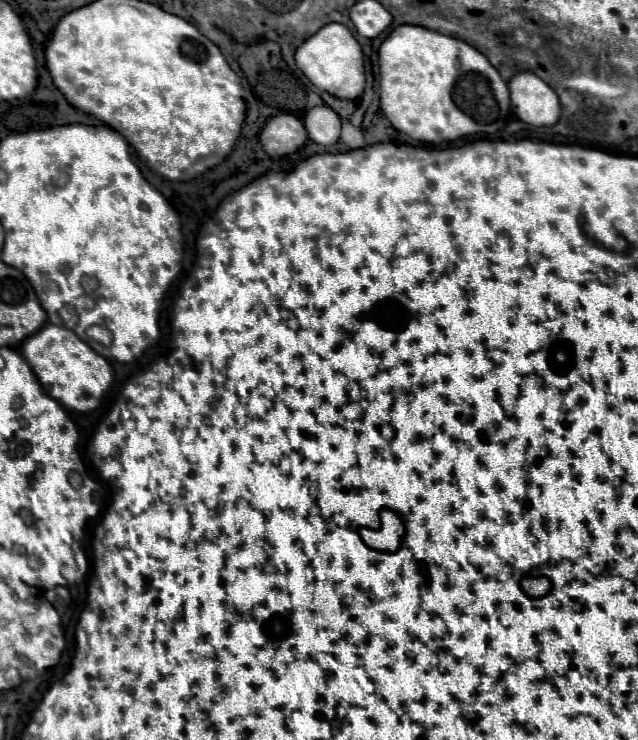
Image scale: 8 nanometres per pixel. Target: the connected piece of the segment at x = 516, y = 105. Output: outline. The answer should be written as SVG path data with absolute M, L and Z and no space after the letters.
M524 71L508 81L512 111L528 125L552 127L560 119L558 95L534 73Z

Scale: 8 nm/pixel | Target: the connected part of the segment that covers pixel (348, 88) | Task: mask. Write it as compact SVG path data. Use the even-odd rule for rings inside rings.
M328 23L296 51L298 69L316 85L320 91L328 91L338 99L358 99L364 91L364 55L360 43L354 39L352 31L342 23Z

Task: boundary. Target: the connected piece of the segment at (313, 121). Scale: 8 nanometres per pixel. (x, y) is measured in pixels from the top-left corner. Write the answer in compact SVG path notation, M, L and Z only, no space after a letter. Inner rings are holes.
M326 105L310 109L304 117L308 138L318 145L334 145L340 137L340 117Z

